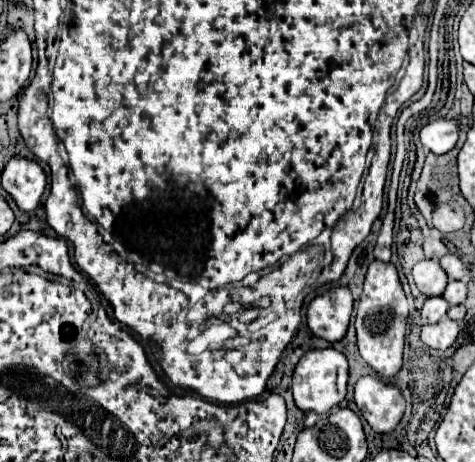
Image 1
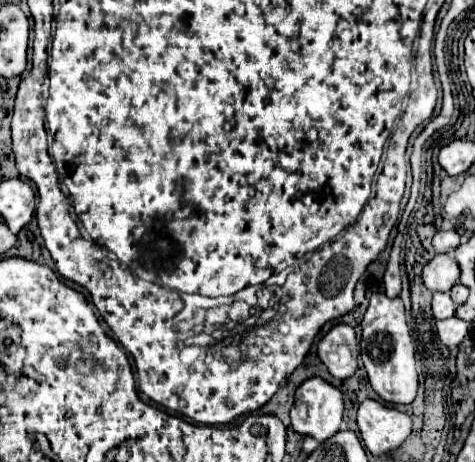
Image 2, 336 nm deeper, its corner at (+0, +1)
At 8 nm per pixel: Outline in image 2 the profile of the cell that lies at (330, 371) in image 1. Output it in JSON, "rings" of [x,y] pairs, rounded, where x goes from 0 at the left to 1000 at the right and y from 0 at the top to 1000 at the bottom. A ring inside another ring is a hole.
{"rings":[[[657,816],[623,842],[619,859],[623,877],[611,890],[611,911],[623,937],[682,959],[707,933],[716,933],[724,868],[707,838],[674,816]]]}

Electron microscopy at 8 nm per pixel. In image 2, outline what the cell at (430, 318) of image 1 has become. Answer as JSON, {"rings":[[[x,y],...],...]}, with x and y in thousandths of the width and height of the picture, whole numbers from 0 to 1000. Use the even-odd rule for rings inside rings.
{"rings":[[[914,634],[909,673],[914,673],[914,686],[918,686],[918,690],[952,686],[956,673],[960,673],[960,665],[964,665],[964,660],[947,647],[947,634]]]}

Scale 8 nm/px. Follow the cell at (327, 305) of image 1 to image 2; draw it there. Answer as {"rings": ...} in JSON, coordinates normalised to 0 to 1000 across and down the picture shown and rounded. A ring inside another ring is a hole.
{"rings":[[[737,703],[699,708],[669,742],[669,773],[703,820],[728,825],[754,799],[754,742]]]}

